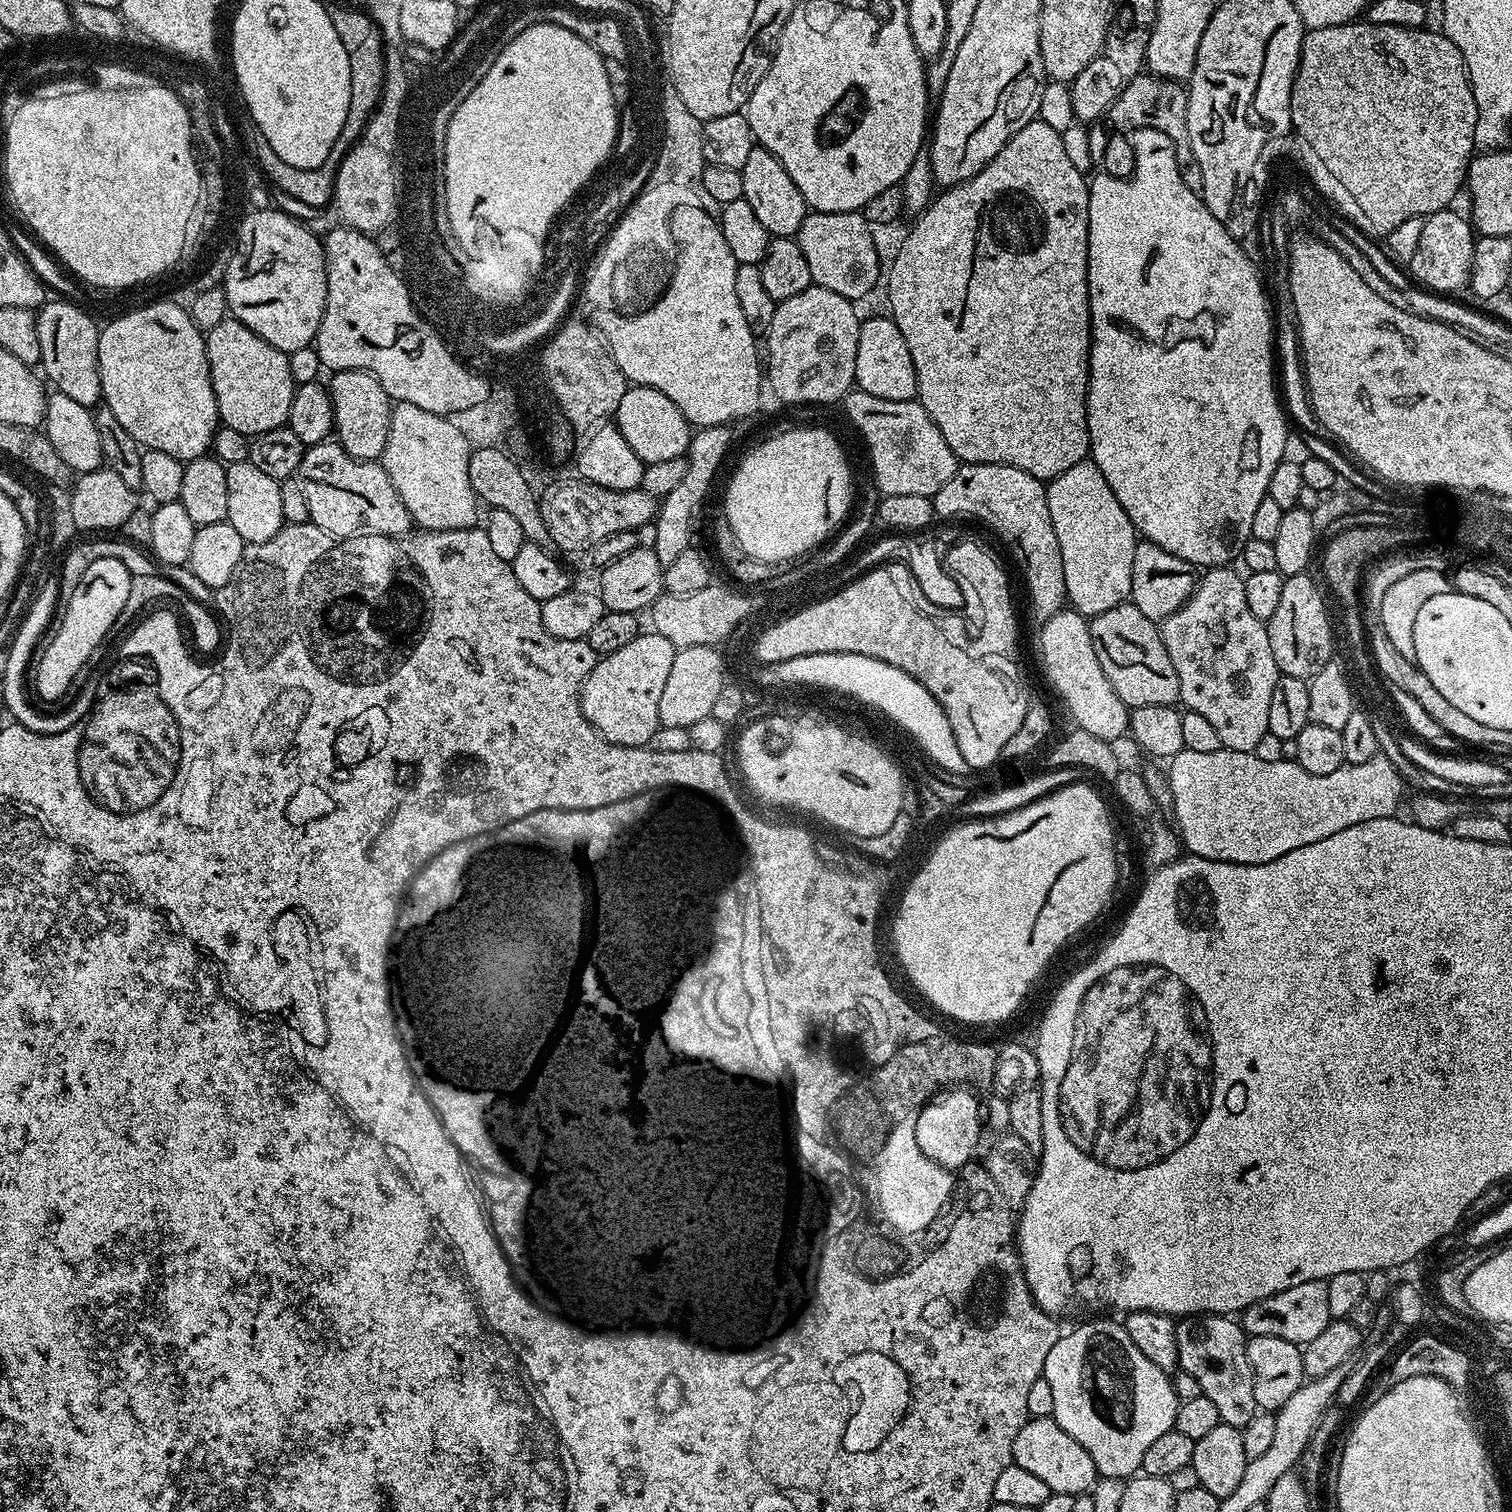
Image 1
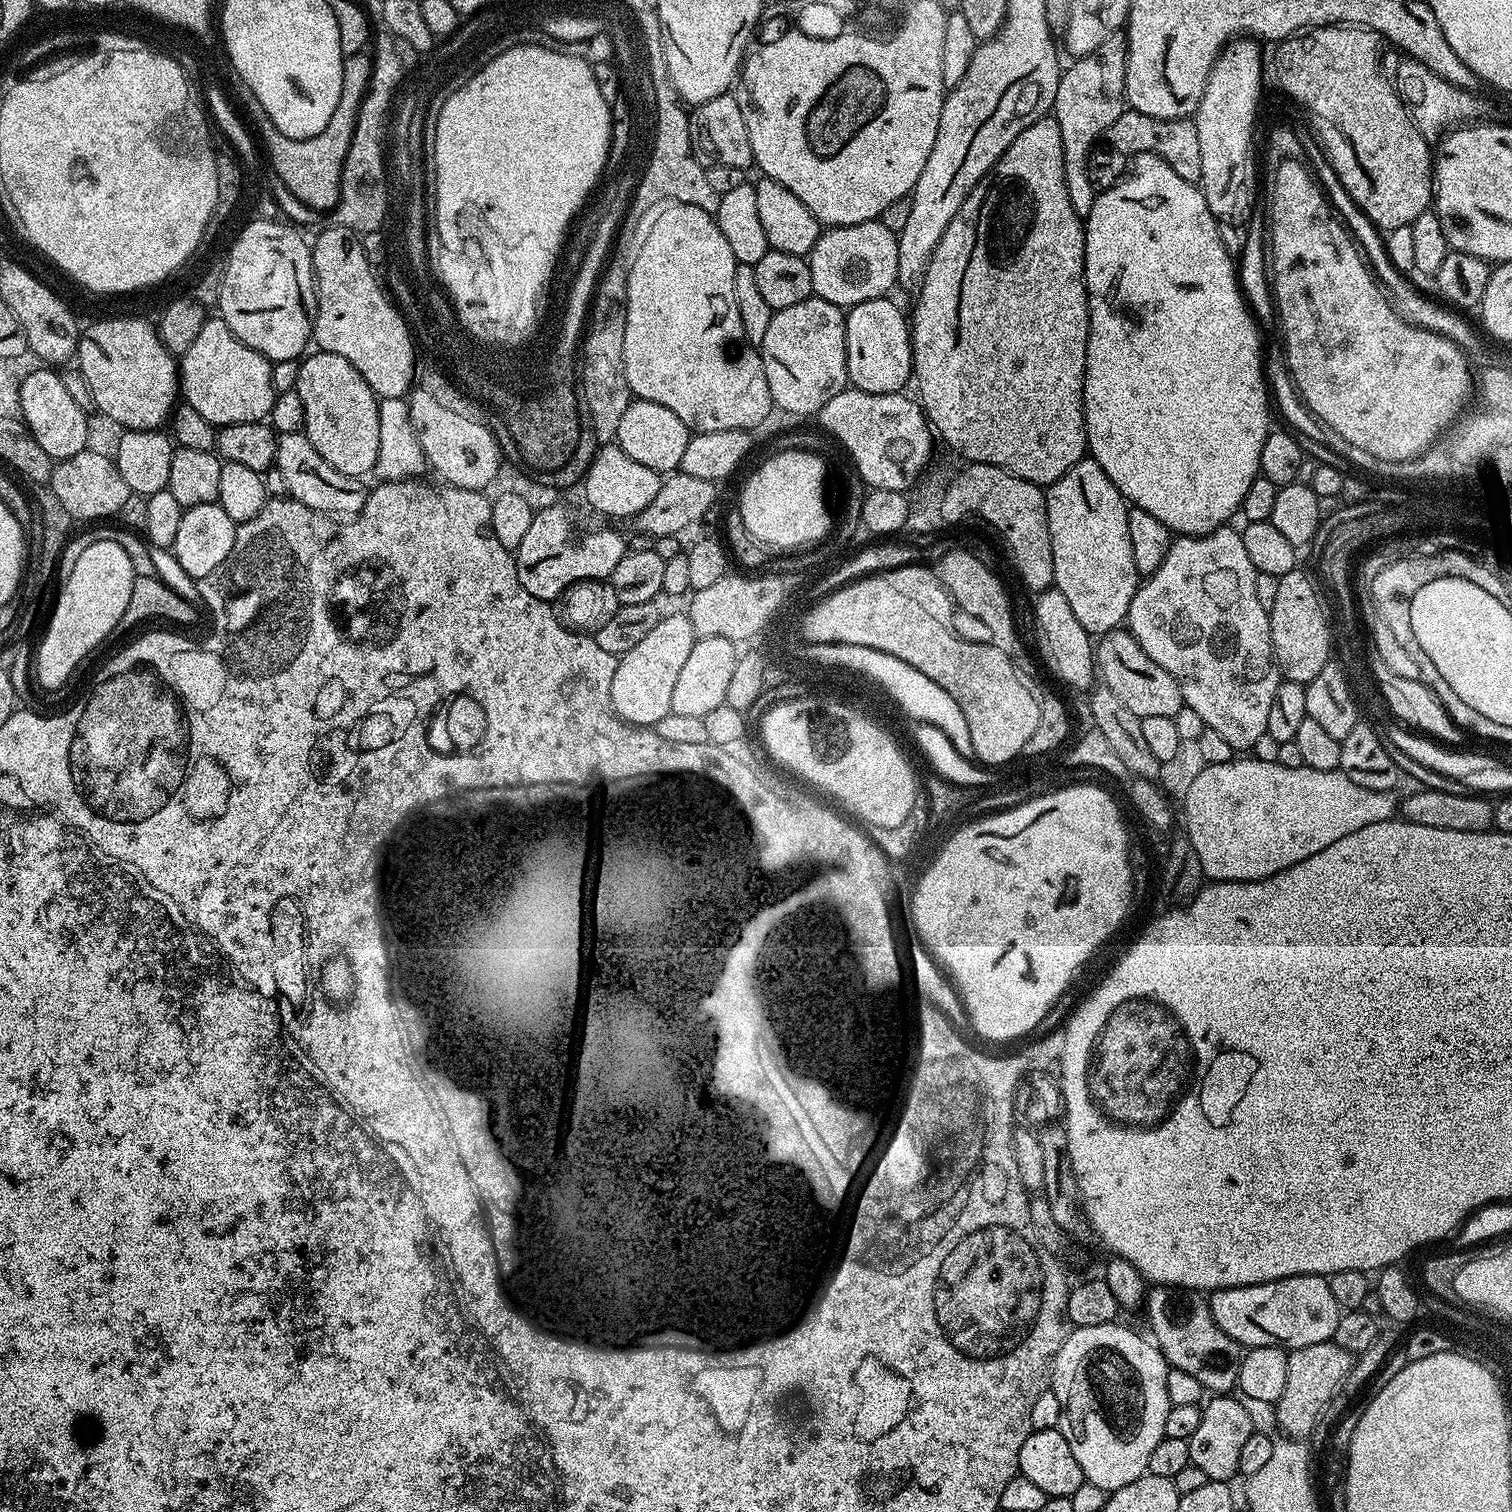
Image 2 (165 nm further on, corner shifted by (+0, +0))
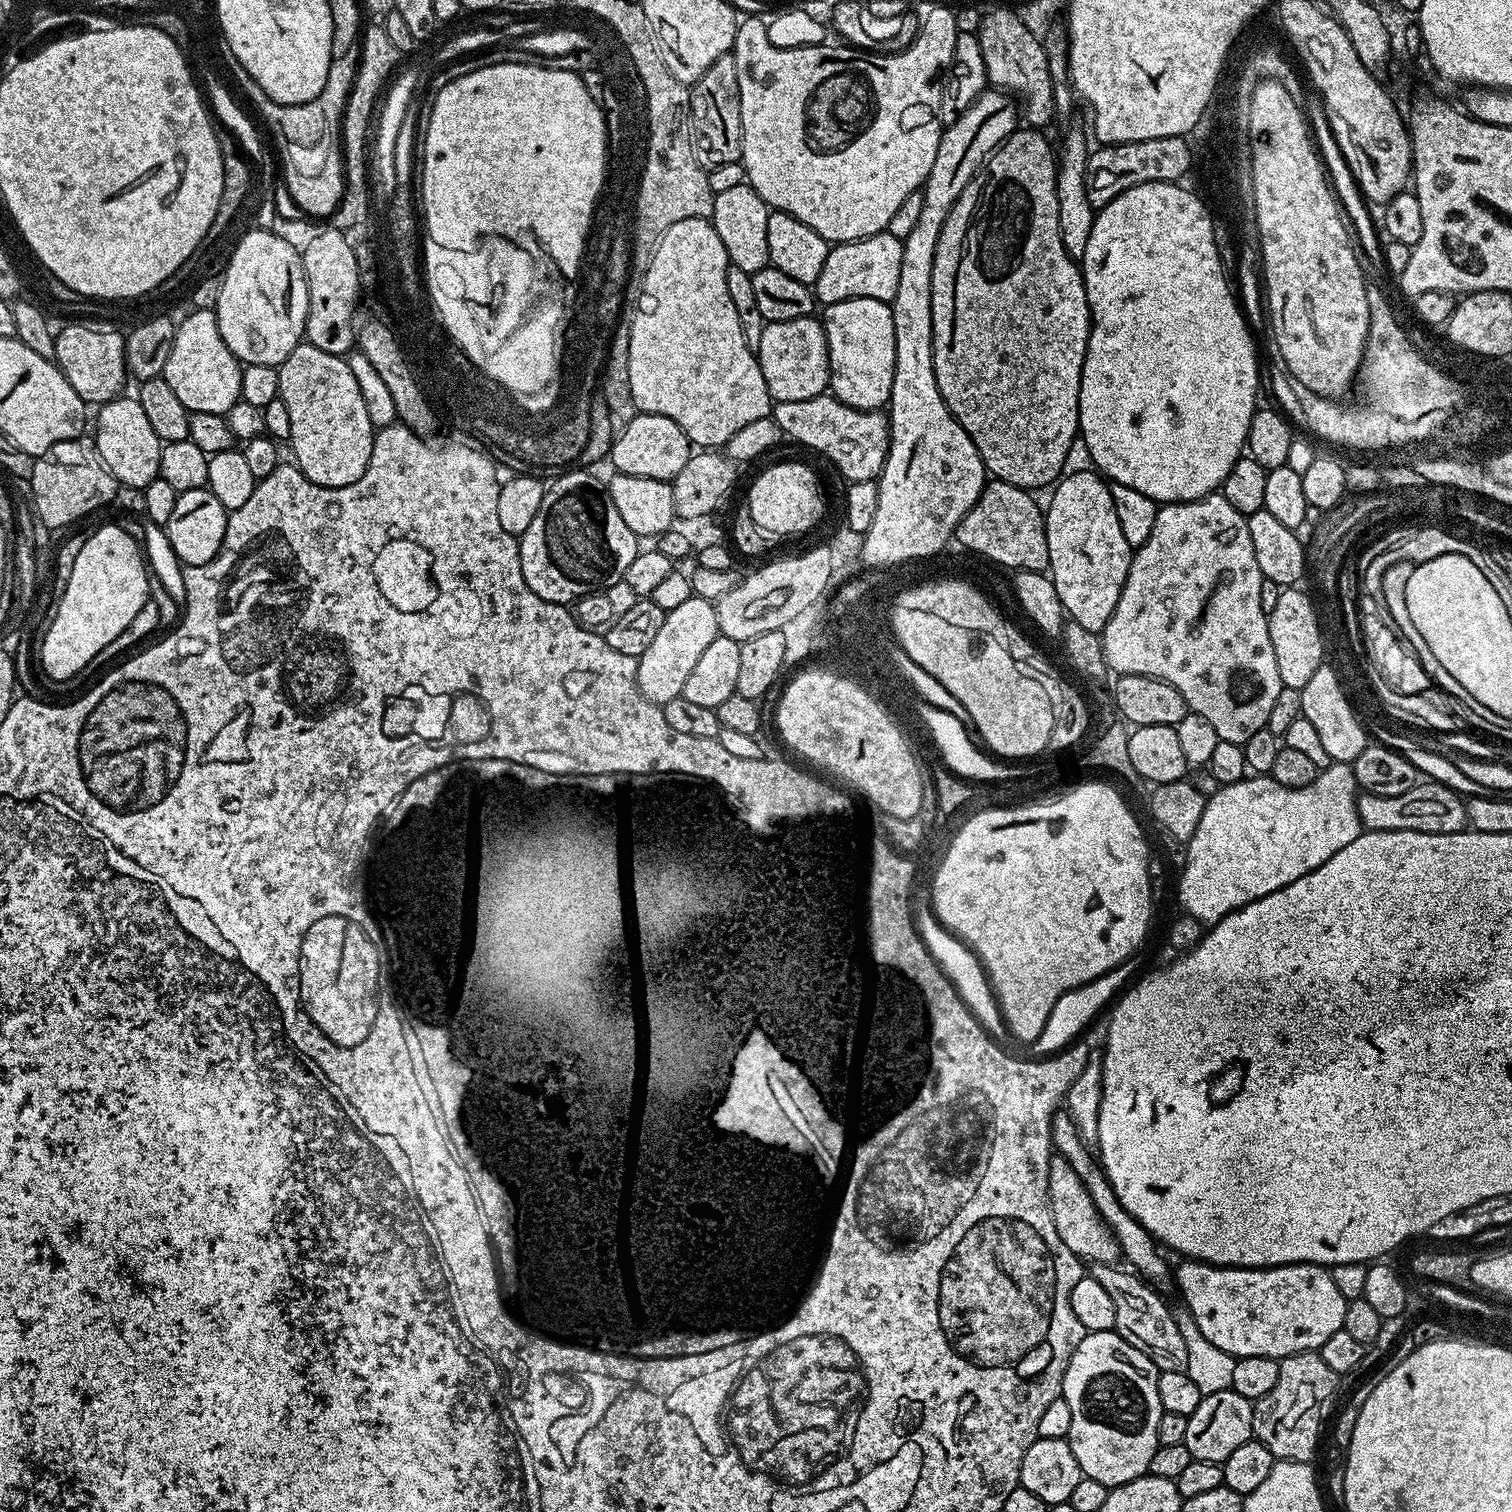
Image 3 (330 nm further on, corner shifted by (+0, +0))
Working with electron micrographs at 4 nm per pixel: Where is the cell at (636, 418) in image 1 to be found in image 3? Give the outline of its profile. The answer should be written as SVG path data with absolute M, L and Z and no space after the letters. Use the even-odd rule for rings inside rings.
M642 412L613 439L610 461L616 472L634 474L634 478L658 478L671 482L678 470L686 466L693 452L693 445L688 443L678 422L670 422L670 418L662 418L658 414Z

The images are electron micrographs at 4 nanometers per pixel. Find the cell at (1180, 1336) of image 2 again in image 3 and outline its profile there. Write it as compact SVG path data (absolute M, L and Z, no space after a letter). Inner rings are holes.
M1057 1111L1053 1117L1053 1149L1062 1157L1066 1157L1070 1166L1074 1169L1074 1174L1081 1178L1083 1185L1086 1186L1087 1193L1090 1194L1091 1200L1095 1204L1100 1216L1107 1225L1110 1226L1113 1234L1118 1238L1119 1248L1127 1267L1135 1272L1141 1280L1148 1281L1153 1286L1169 1283L1170 1264L1160 1257L1161 1249L1157 1246L1156 1241L1149 1232L1141 1226L1140 1223L1122 1206L1114 1194L1113 1187L1110 1186L1105 1177L1104 1170L1099 1166L1097 1159L1088 1152L1087 1143L1081 1138L1077 1126L1073 1123L1067 1111ZM1157 1248L1157 1249L1156 1249ZM1160 1251L1160 1252L1159 1252Z

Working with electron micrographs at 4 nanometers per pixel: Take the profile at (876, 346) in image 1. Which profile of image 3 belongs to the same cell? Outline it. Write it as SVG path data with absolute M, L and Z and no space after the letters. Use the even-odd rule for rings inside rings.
M850 298L846 302L829 304L823 311L831 395L854 410L874 412L883 409L890 398L890 386L894 386L894 318L891 303L874 298Z

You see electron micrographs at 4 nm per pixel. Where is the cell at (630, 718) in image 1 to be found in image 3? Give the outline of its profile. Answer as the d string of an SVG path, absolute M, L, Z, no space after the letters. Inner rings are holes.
M692 595L686 598L686 602L682 602L682 606L674 606L674 610L665 612L654 642L646 646L636 662L636 684L640 693L661 706L678 698L684 691L686 678L690 678L690 670L694 670L694 665L698 658L702 658L706 646L710 646L710 642L714 642L718 635L718 614L715 603L711 600Z

